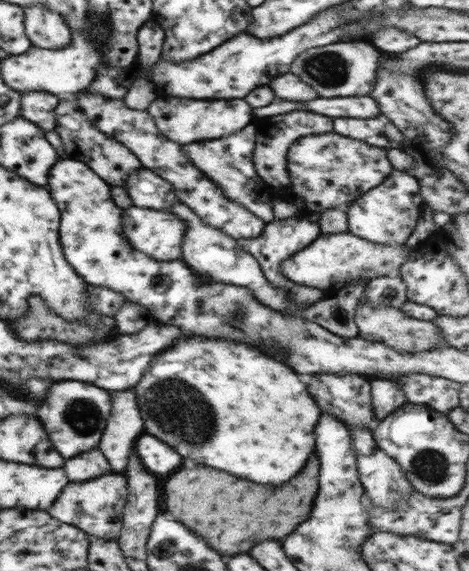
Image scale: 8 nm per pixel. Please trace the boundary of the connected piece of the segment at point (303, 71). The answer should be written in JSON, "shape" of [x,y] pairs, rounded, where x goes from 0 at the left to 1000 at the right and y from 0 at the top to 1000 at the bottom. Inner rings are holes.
{"shape":[[[727,70],[706,81],[672,82],[648,88],[625,103],[618,126],[642,137],[642,144],[659,147],[676,158],[678,168],[697,172],[701,165],[719,168],[778,168],[800,151],[800,119],[812,98],[800,79],[785,70]]]}

